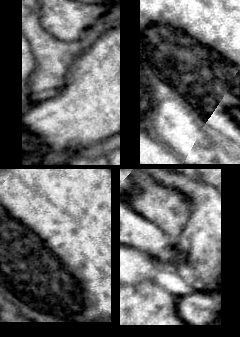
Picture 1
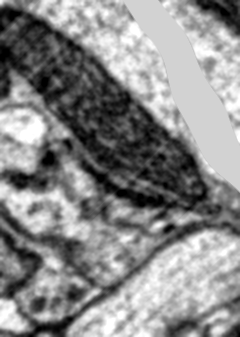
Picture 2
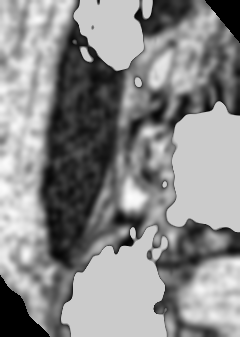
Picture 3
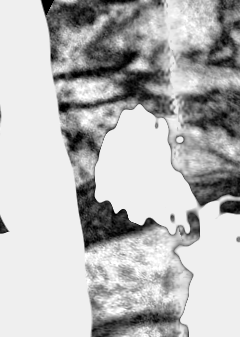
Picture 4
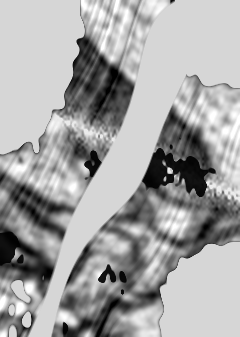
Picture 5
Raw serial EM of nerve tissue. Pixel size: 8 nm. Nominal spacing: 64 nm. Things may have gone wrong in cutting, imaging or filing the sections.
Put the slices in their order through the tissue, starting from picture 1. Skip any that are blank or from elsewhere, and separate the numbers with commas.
1, 5, 2, 3, 4

